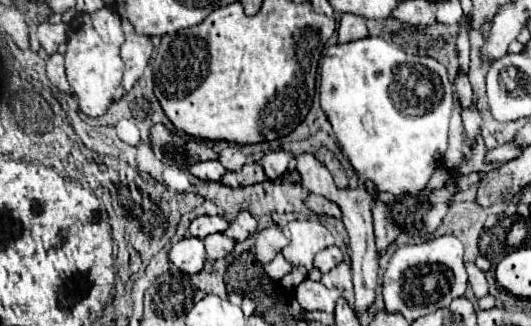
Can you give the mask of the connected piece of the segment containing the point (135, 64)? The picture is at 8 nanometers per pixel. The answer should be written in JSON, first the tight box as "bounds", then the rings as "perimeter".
{"bounds":[121,20,153,90],"perimeter":[[[123,20],[123,32],[125,32],[125,44],[121,46],[121,60],[125,62],[125,74],[123,74],[123,88],[129,90],[145,72],[153,44],[149,36],[139,36],[133,32],[133,26]]]}

